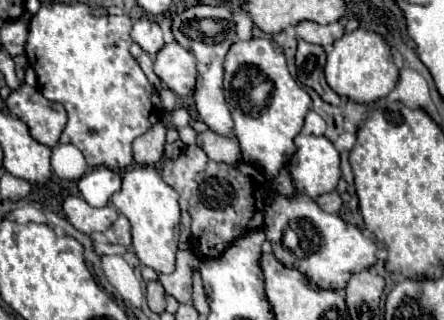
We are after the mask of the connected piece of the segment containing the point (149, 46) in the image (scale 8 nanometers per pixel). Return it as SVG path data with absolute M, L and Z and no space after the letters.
M144 16L144 18L140 18L140 20L134 22L130 36L132 36L132 40L136 44L140 44L144 48L144 52L152 60L156 60L158 50L164 46L164 38L162 38L160 26L156 22L152 22L148 16Z

